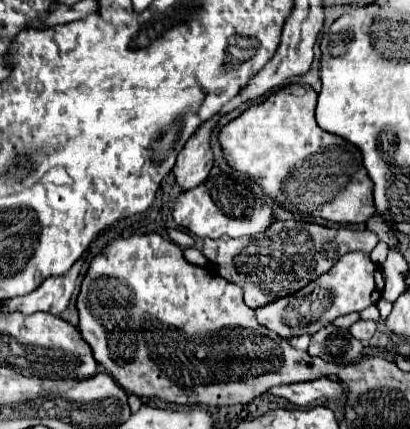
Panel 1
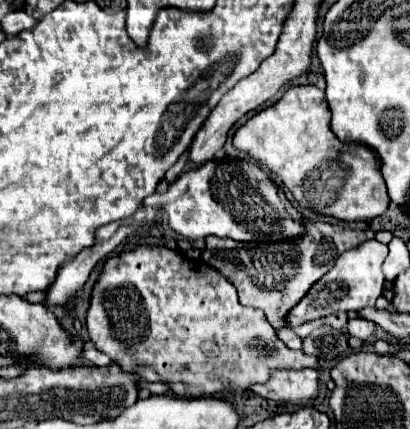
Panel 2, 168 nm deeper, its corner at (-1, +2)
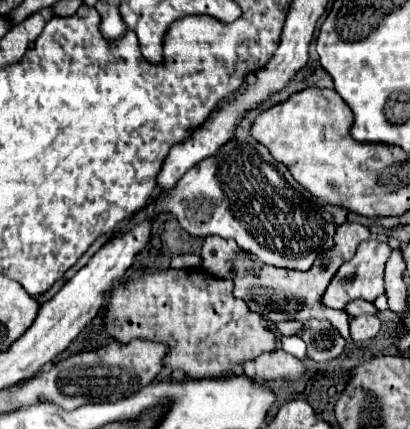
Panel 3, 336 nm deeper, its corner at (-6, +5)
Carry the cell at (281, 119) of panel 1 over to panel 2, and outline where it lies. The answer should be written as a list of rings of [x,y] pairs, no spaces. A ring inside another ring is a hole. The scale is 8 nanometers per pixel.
[[[315,85],[291,87],[285,95],[271,107],[255,113],[241,125],[233,137],[233,145],[241,151],[247,151],[261,165],[267,165],[273,173],[281,177],[293,197],[303,205],[313,209],[319,215],[329,215],[341,221],[365,221],[381,217],[389,207],[387,187],[381,175],[381,161],[373,149],[359,143],[343,143],[331,131],[331,111],[329,103],[325,107],[325,91]]]

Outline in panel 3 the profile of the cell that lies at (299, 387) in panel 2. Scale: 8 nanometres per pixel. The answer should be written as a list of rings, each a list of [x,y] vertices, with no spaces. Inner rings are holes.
[[[274,350],[258,356],[256,360],[244,364],[244,374],[252,380],[286,380],[286,382],[298,382],[306,372],[306,366],[302,360],[290,356],[284,350]]]

